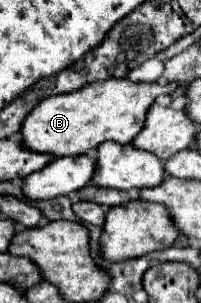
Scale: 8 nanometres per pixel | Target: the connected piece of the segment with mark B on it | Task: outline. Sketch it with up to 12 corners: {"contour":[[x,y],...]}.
{"contour":[[110,78],[48,96],[26,150],[54,158],[128,144],[176,84]]}

